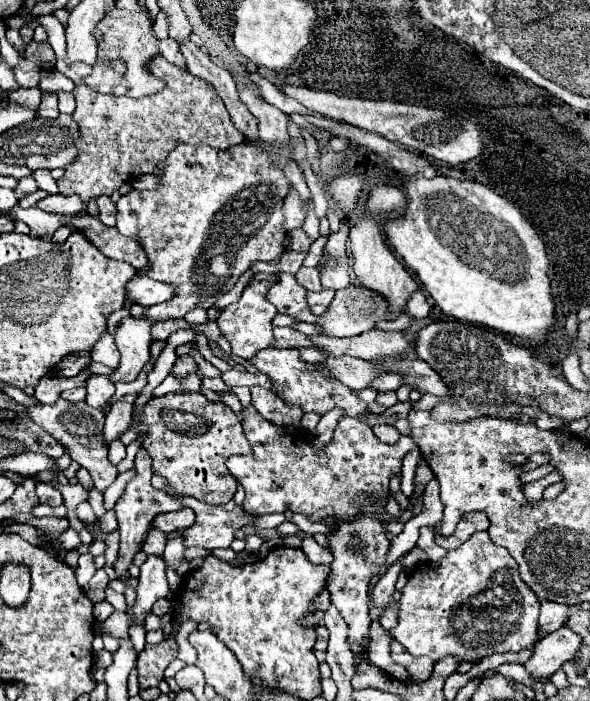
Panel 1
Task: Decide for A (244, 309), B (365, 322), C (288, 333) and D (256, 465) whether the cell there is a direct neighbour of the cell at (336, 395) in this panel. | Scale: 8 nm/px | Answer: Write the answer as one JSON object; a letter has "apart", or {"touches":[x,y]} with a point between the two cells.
{"A":{"touches":[260,350]},"B":"apart","C":{"touches":[285,347]},"D":{"touches":[356,418]}}

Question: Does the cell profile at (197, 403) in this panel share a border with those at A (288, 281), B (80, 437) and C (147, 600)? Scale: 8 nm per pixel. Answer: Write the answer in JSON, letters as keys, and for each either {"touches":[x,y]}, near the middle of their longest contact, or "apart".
{"A":"apart","B":"apart","C":"apart"}

